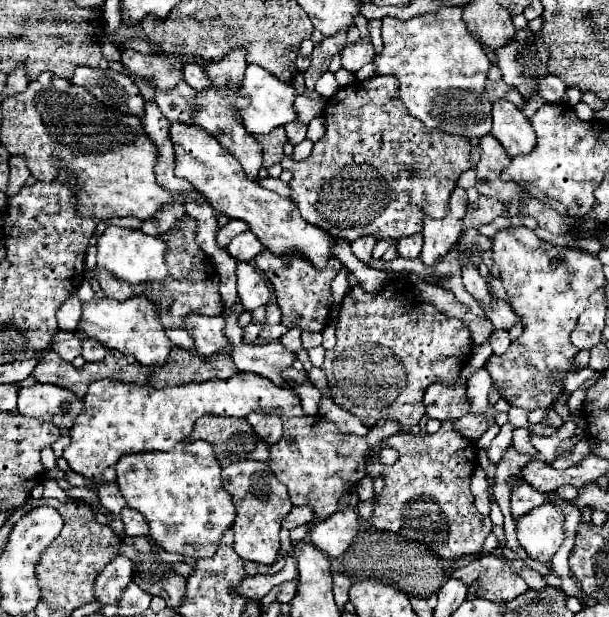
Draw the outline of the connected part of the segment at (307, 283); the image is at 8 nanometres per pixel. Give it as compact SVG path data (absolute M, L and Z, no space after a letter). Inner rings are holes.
M263 251L261 255L255 257L255 263L273 283L277 305L283 313L283 319L281 319L283 325L287 325L287 327L299 325L301 329L307 329L307 331L321 331L327 325L331 307L333 307L331 281L343 267L339 263L339 259L333 259L333 263L329 263L329 267L325 271L317 271L317 269L309 267L309 263L305 263L305 259L277 259L271 251Z

